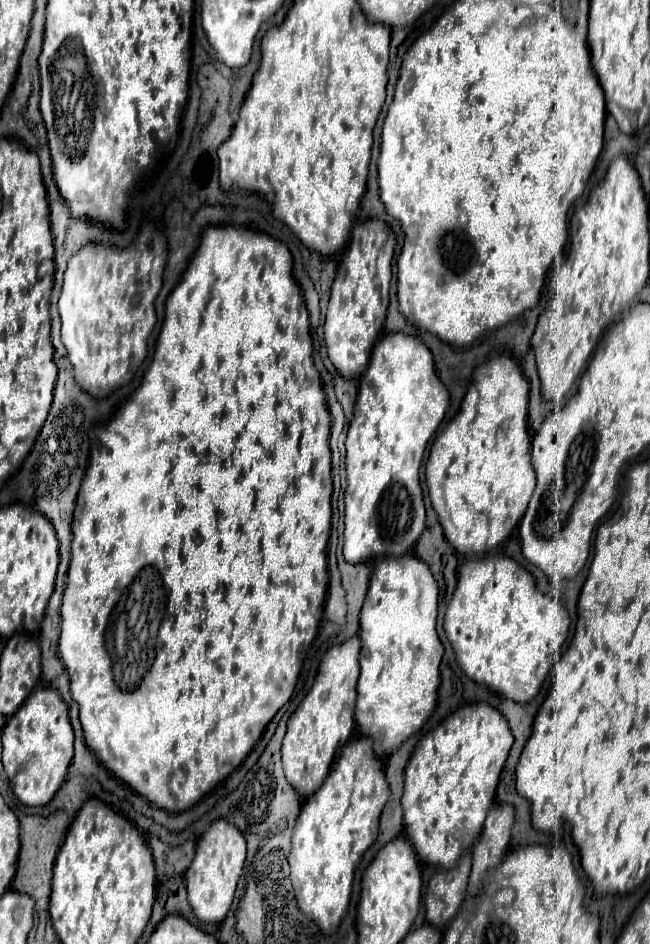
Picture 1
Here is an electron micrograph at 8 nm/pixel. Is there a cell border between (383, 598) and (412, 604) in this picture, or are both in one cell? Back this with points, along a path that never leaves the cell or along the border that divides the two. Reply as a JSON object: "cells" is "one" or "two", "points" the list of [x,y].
{"cells":"one","points":[[393,604]]}

